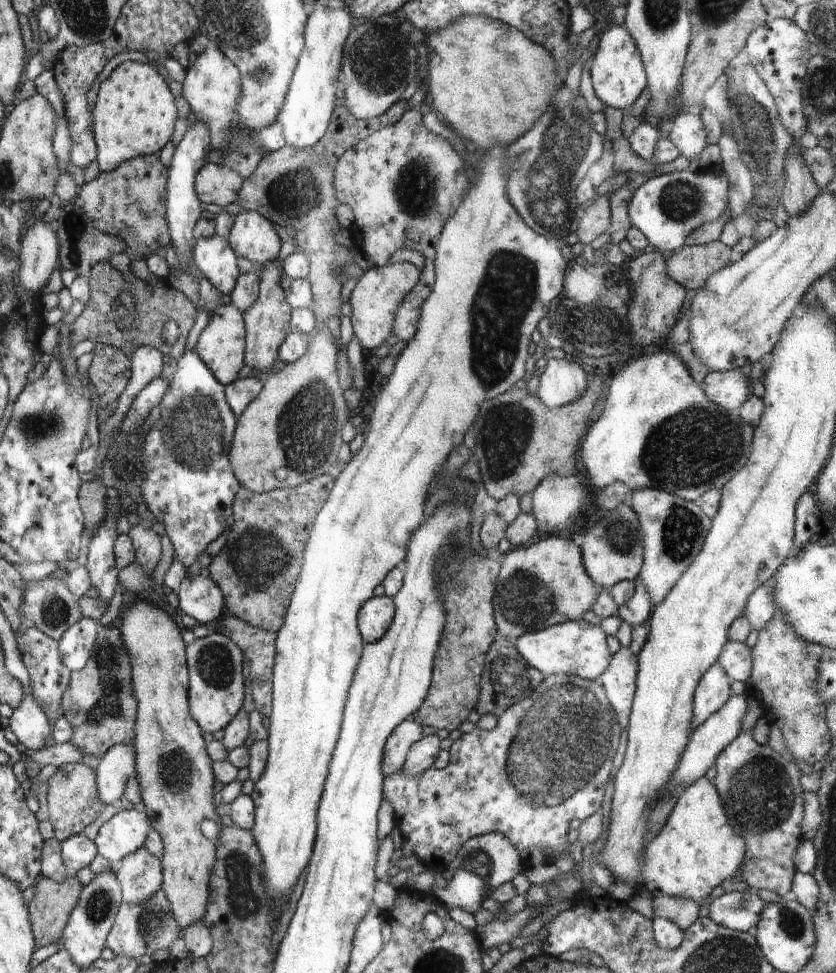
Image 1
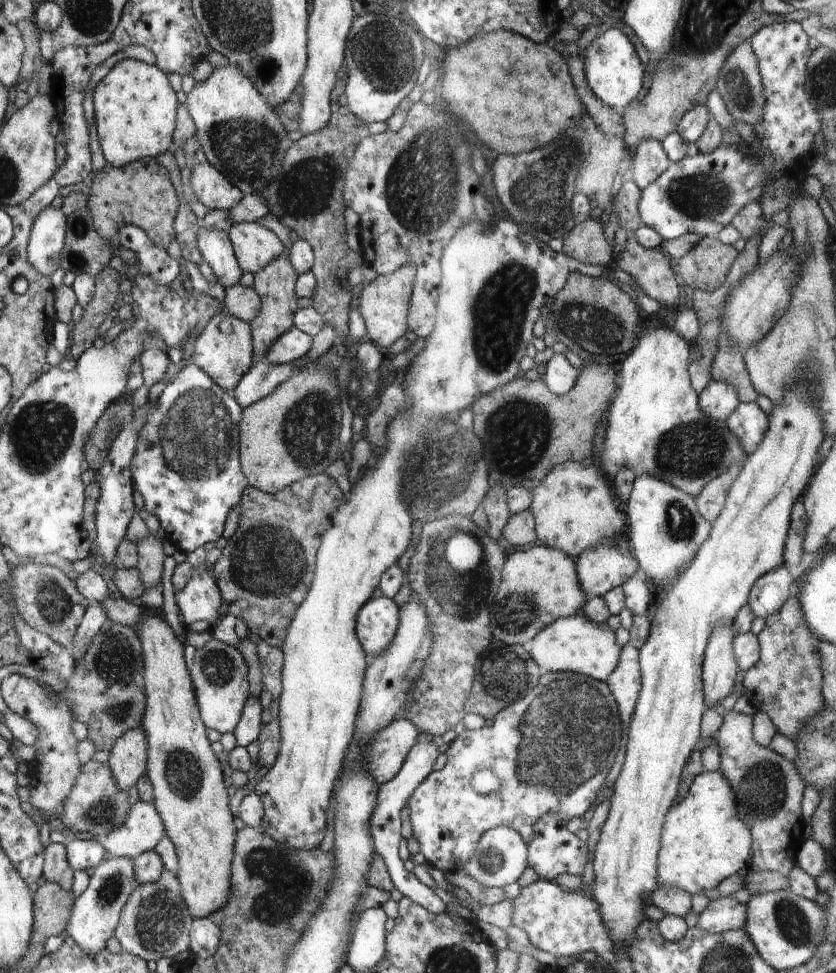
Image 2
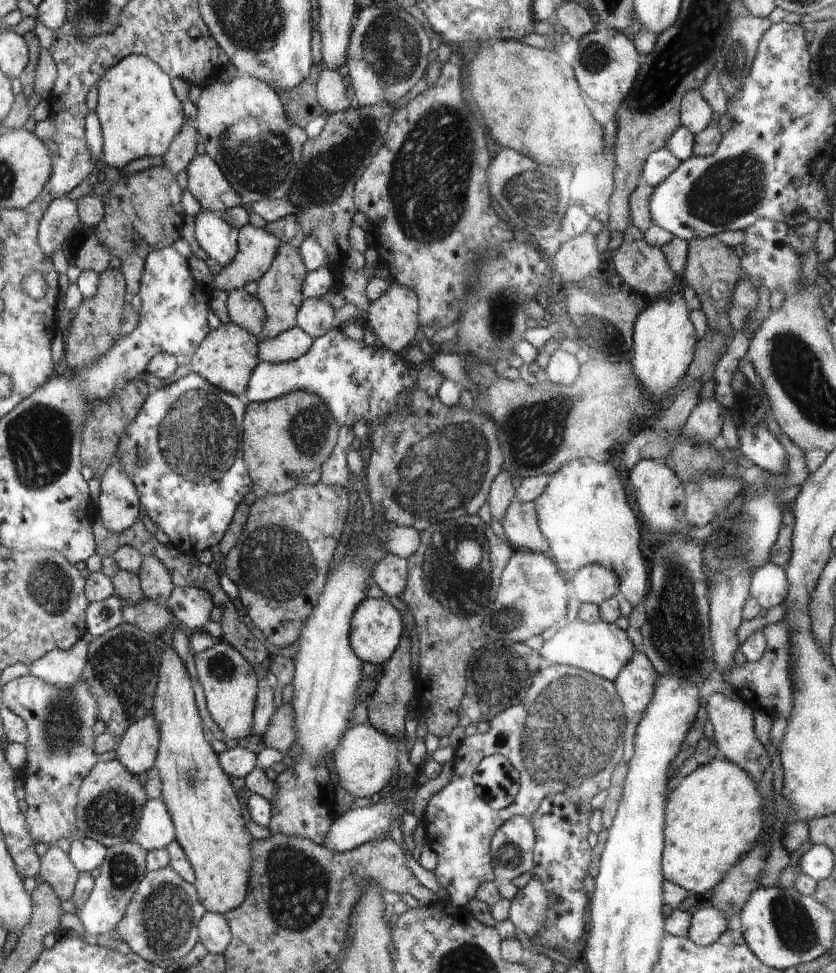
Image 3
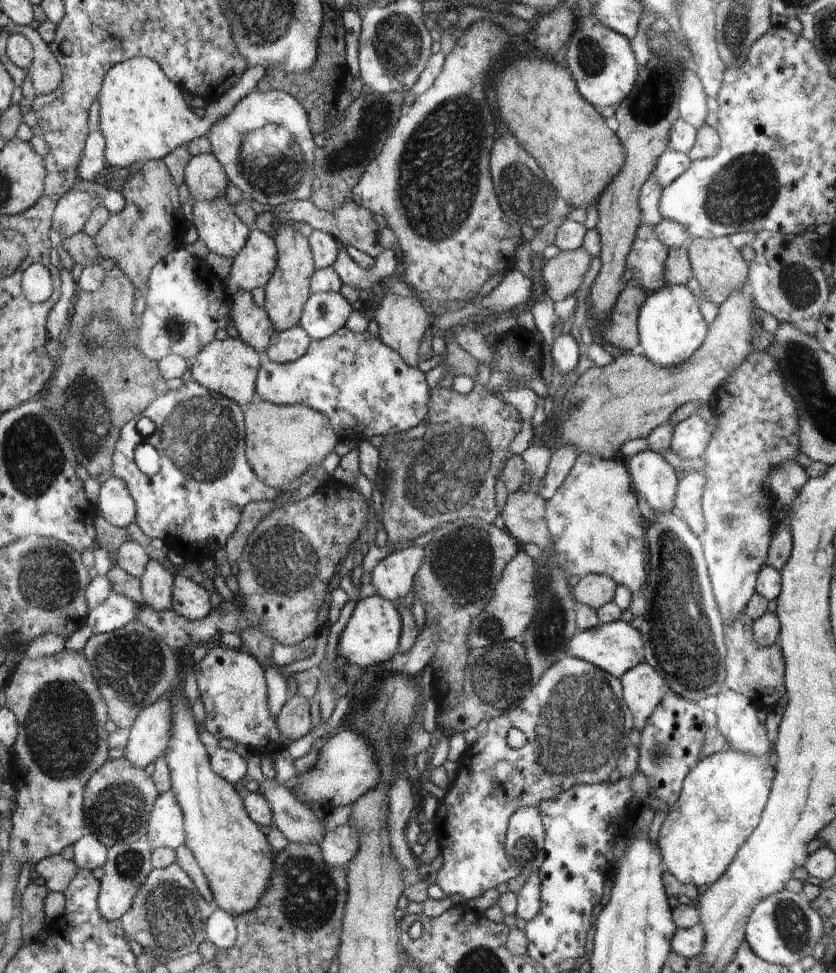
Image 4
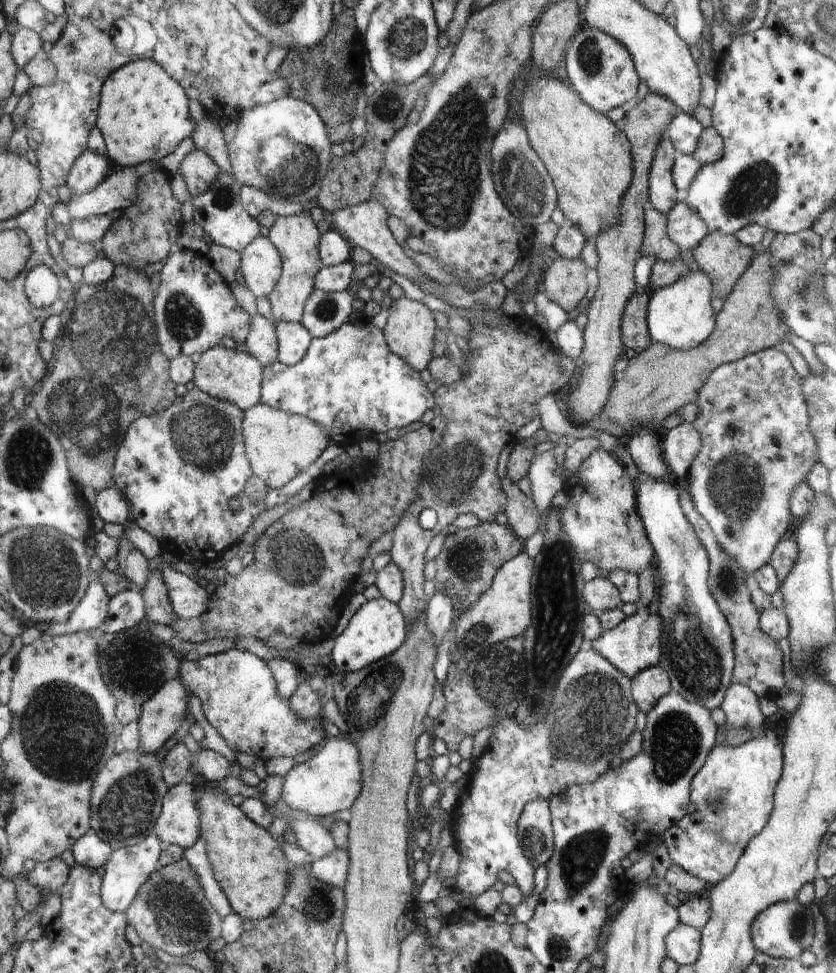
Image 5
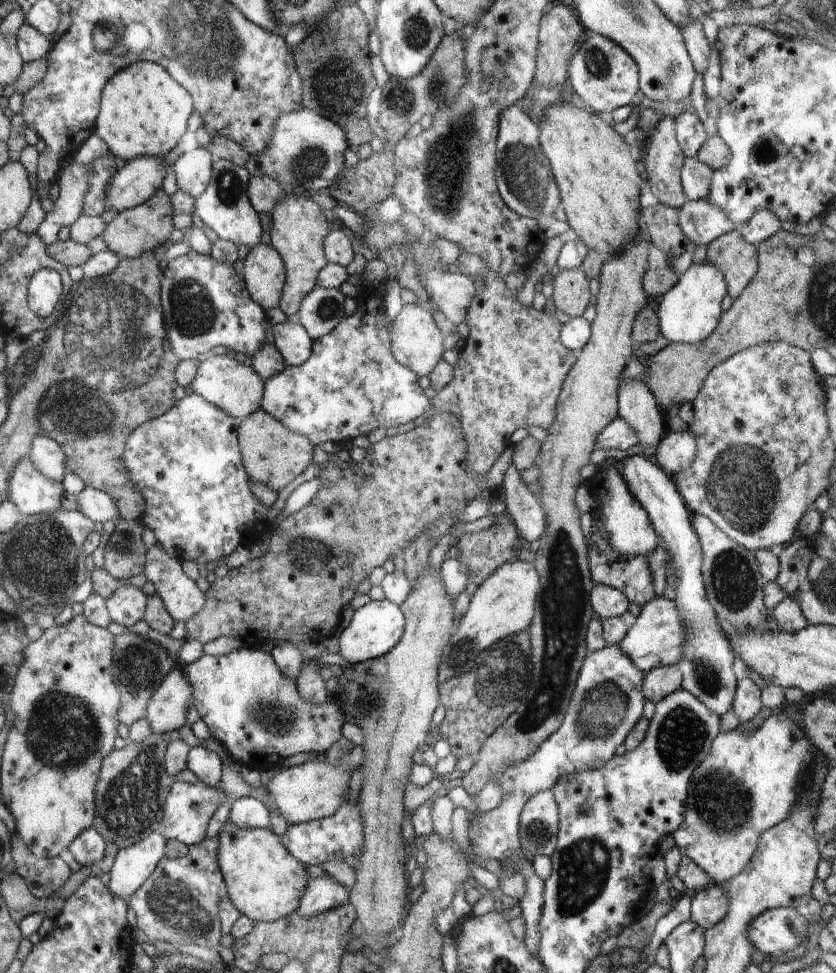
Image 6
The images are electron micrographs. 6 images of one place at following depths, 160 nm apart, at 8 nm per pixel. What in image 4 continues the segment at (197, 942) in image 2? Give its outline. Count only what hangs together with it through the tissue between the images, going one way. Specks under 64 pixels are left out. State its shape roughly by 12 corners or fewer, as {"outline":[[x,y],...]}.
{"outline":[[220,907],[208,917],[206,940],[218,950],[234,946],[234,917]]}

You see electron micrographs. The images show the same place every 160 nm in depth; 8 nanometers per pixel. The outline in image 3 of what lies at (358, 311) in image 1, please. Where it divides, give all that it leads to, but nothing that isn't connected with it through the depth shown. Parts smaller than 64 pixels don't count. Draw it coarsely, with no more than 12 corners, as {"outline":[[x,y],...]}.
{"outline":[[391,280],[364,324],[396,355],[419,338],[417,297]]}

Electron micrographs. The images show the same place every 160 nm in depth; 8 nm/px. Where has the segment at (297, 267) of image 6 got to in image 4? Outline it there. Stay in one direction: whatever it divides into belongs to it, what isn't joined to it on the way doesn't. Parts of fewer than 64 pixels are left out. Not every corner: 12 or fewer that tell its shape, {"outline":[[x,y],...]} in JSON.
{"outline":[[276,225],[277,267],[263,307],[275,330],[299,324],[316,268],[309,240]]}

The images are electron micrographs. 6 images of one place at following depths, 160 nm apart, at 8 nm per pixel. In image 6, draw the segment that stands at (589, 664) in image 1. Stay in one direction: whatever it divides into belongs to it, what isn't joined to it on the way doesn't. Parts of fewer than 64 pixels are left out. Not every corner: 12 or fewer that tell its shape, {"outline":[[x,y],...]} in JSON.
{"outline":[[660,595],[619,645],[647,673],[677,665],[687,622]]}

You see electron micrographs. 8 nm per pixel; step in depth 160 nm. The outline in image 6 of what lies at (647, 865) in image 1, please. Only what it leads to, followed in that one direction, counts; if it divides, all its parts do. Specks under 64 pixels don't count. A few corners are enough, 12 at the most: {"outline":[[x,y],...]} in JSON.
{"outline":[[772,712],[718,733],[690,779],[682,856],[724,885],[796,810],[816,763]]}

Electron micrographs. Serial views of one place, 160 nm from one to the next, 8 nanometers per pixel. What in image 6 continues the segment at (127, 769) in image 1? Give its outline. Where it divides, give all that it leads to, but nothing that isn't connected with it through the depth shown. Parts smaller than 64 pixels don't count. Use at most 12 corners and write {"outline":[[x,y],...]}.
{"outline":[[176,667],[147,706],[154,733],[178,731],[194,704]]}

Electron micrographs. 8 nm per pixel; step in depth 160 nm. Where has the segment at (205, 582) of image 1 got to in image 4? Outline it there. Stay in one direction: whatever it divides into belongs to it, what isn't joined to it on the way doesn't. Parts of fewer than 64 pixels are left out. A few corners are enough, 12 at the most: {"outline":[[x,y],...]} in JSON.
{"outline":[[194,579],[173,580],[172,610],[191,621],[210,612],[210,596]]}

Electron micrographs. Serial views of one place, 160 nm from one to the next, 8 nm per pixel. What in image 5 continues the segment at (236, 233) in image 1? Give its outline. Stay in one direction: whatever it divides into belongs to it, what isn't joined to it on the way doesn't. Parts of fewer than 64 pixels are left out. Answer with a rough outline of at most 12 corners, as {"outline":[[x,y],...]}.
{"outline":[[269,238],[241,253],[239,278],[256,298],[281,277],[281,256]]}

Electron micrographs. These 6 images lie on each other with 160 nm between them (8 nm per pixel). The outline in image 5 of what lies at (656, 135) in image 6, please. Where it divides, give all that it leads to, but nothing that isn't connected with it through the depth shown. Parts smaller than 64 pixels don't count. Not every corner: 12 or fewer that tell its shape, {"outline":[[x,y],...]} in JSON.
{"outline":[[667,134],[649,168],[648,205],[668,214],[677,203],[677,150]]}

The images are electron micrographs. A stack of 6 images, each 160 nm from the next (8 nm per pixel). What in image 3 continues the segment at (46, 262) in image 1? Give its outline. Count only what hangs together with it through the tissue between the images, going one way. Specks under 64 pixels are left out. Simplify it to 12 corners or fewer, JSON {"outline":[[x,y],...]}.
{"outline":[[52,200],[38,224],[38,246],[51,258],[78,222],[76,201]]}

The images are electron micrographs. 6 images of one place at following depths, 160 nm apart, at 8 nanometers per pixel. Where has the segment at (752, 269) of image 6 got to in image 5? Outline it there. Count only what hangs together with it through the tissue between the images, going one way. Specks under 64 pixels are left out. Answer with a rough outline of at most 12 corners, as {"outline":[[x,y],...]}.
{"outline":[[708,233],[692,254],[725,301],[754,257],[735,235]]}

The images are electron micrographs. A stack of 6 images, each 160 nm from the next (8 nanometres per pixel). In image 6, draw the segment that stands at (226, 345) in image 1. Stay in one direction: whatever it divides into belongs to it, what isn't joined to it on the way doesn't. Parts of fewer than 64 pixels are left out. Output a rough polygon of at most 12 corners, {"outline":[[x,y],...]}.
{"outline":[[209,354],[194,393],[232,417],[260,408],[263,377],[246,359]]}

